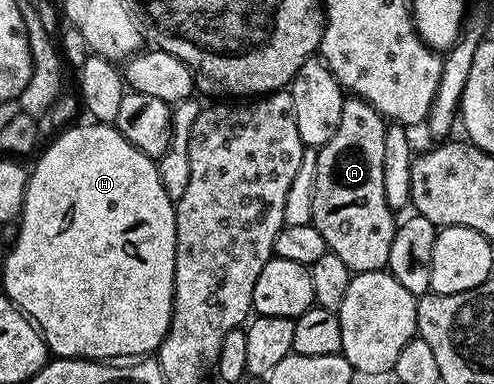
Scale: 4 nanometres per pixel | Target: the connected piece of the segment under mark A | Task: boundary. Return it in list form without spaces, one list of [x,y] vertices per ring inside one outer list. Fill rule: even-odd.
[[[345,99],[338,130],[316,152],[312,195],[312,224],[322,234],[329,252],[338,254],[353,274],[387,269],[390,242],[398,223],[382,187],[382,153],[386,121],[365,100]]]

